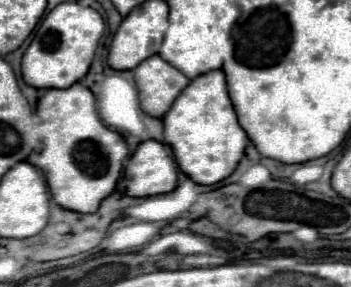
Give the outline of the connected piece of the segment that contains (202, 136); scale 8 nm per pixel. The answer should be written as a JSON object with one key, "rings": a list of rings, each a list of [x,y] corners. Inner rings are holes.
{"rings":[[[214,70],[194,78],[172,104],[164,120],[164,142],[172,148],[180,170],[196,184],[218,184],[228,178],[248,146],[248,136],[236,120],[234,106],[226,92],[222,70]]]}

